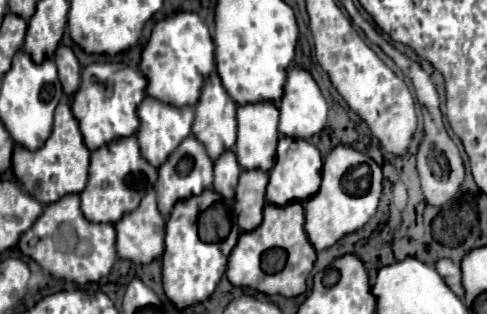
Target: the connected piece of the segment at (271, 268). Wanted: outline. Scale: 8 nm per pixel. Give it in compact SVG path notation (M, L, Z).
M300 202L286 206L264 206L264 218L252 232L242 232L236 248L230 252L226 276L234 286L256 288L264 294L298 296L306 290L306 278L316 260L316 250L304 232L304 208Z

